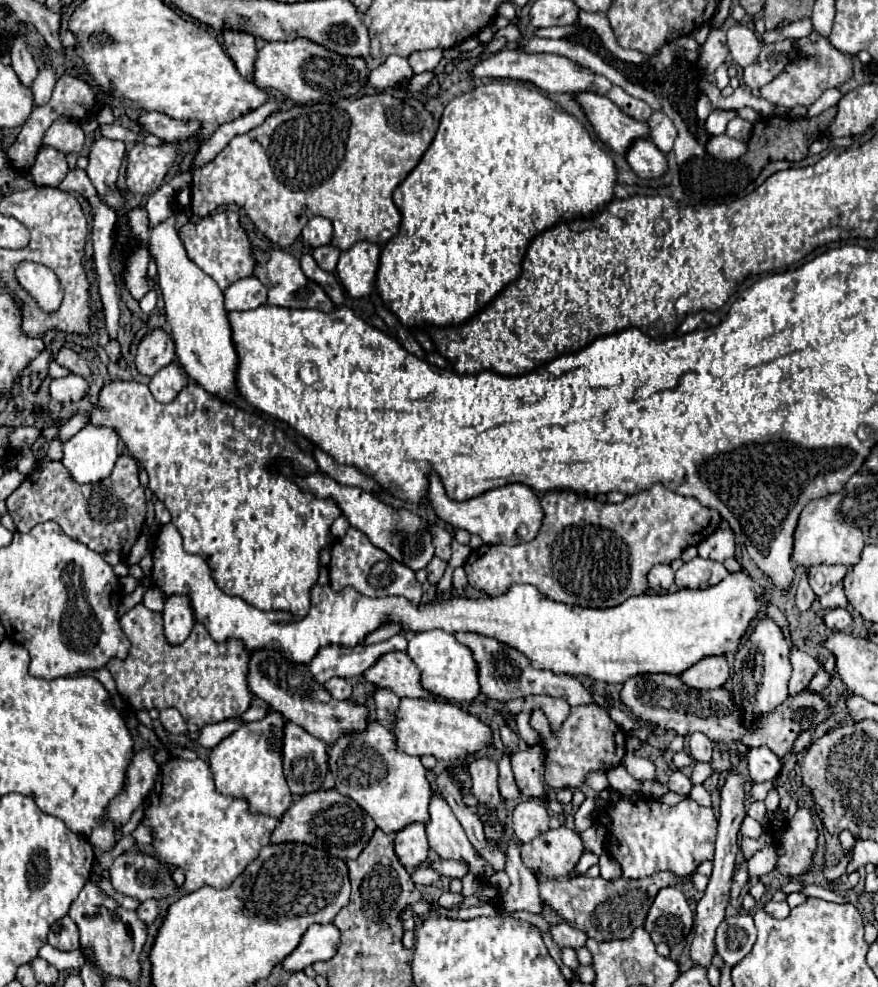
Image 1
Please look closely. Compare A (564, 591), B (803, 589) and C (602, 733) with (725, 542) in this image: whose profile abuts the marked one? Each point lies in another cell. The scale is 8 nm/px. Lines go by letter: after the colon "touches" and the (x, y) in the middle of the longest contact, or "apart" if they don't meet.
A: touches (708, 535)
B: apart
C: apart

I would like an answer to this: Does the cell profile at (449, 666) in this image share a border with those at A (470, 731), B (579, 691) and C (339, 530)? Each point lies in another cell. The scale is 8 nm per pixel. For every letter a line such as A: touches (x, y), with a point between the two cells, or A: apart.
A: touches (450, 700)
B: touches (473, 659)
C: apart

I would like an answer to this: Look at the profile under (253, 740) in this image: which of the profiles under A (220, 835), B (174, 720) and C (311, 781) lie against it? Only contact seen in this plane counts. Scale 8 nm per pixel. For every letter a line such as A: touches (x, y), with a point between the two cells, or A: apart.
A: touches (237, 797)
B: apart
C: touches (282, 761)

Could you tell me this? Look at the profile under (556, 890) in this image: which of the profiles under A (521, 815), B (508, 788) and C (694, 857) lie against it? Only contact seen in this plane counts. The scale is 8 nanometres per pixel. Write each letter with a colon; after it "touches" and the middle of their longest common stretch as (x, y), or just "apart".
A: apart
B: apart
C: touches (656, 873)

